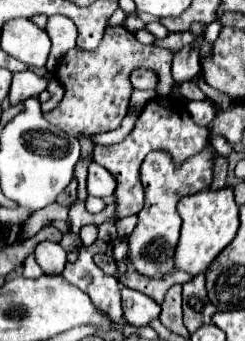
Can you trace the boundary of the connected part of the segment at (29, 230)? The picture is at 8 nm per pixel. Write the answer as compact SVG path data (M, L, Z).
M54 202L45 208L34 212L23 224L23 240L37 234L43 227L49 226L54 220L68 220L70 206L63 206Z

